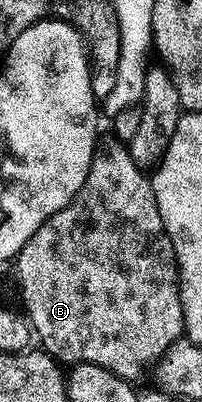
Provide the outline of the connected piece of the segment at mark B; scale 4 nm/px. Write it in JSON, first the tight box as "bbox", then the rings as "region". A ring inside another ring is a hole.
{"bbox":[17,138,185,382],"region":[[[110,138],[111,140],[107,140],[98,145],[96,147],[95,153],[93,154],[93,158],[91,159],[91,165],[89,166],[89,174],[85,174],[85,186],[81,186],[81,190],[76,196],[72,197],[69,202],[69,206],[65,206],[61,210],[57,210],[57,214],[53,214],[52,216],[46,217],[43,223],[36,227],[35,231],[28,235],[27,241],[25,242],[25,246],[20,248],[19,254],[17,257],[17,263],[19,263],[19,286],[23,290],[23,302],[27,306],[25,309],[25,315],[33,329],[34,335],[37,337],[38,343],[39,340],[41,343],[42,351],[46,352],[47,355],[55,357],[56,361],[60,365],[63,366],[74,366],[76,364],[96,364],[97,366],[101,366],[105,370],[109,370],[113,374],[117,374],[122,380],[128,382],[135,382],[135,379],[138,378],[139,374],[143,370],[143,366],[145,363],[153,362],[157,360],[160,356],[162,356],[170,344],[180,339],[184,335],[185,329],[183,326],[183,299],[181,298],[181,294],[179,293],[179,263],[177,262],[177,258],[175,257],[175,251],[173,250],[173,242],[169,238],[169,234],[165,230],[165,226],[163,225],[163,219],[161,218],[161,210],[157,210],[157,198],[153,194],[153,190],[151,189],[151,181],[149,179],[148,173],[139,169],[136,164],[133,162],[133,158],[131,157],[131,149],[128,147],[124,141],[118,138]]]}

